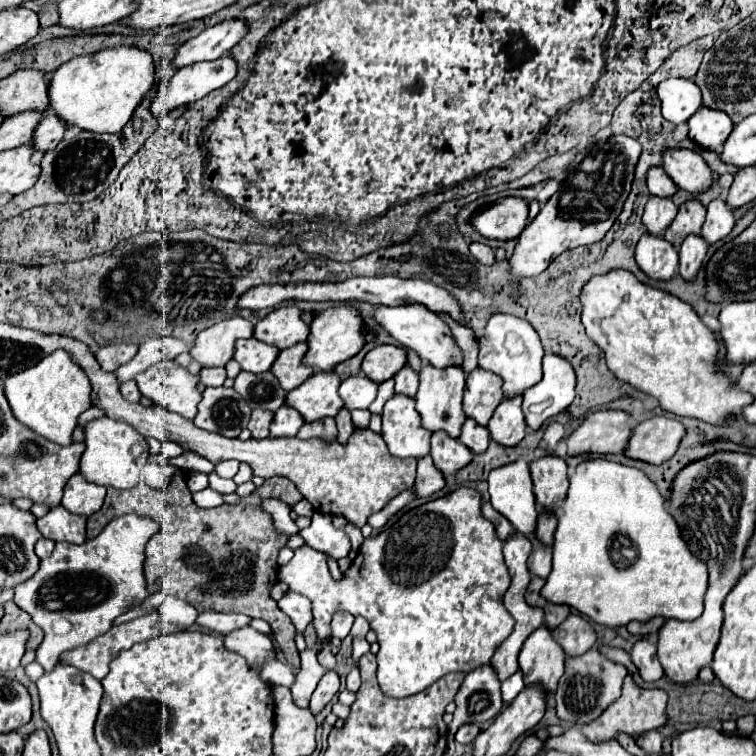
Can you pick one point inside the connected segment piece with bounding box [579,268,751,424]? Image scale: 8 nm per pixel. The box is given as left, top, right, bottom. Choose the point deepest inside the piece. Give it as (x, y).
(655, 342)

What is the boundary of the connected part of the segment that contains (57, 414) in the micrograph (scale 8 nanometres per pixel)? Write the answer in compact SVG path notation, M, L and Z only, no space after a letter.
M63 350L53 352L25 372L5 378L3 388L13 416L35 434L59 446L67 446L71 442L71 434L77 426L77 416L91 408L91 384L85 372L73 364L71 356L67 356Z

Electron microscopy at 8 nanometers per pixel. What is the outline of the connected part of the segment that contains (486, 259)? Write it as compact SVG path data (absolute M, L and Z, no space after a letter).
M473 242L473 244L469 246L469 250L471 250L471 254L473 254L481 264L485 264L485 266L491 266L491 264L495 262L495 252L493 252L493 248L489 248L489 246L481 244L481 242Z

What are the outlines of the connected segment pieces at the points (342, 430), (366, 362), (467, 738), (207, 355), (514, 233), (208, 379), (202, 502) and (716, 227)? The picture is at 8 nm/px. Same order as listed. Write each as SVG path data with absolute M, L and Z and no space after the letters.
M341 408L339 414L337 414L337 418L335 418L335 422L337 422L337 428L339 428L339 438L337 440L341 444L345 444L347 438L349 438L349 434L353 432L353 422L351 422L349 410L347 408Z
M381 344L365 354L361 370L367 378L379 384L389 380L395 372L399 372L405 366L405 362L407 362L407 356L401 346Z
M465 724L463 728L459 728L457 730L457 734L455 734L455 740L457 742L461 742L461 744L469 744L469 742L473 742L475 738L477 738L477 734L481 732L481 728L477 726L477 724Z
M239 316L227 318L201 330L189 354L201 366L225 366L233 358L233 344L237 338L253 336L253 324Z
M499 198L491 206L471 216L471 226L485 238L511 240L521 234L527 222L529 208L523 198Z
M201 368L199 372L199 382L203 386L223 386L225 378L225 368Z
M205 488L201 492L195 492L193 494L193 500L195 500L197 506L203 506L203 508L215 508L215 506L225 504L223 502L223 494L219 494L219 492L211 490L211 488Z
M717 198L707 206L707 220L701 228L701 236L709 244L713 244L713 242L725 238L733 230L733 224L735 224L733 210L727 206L725 200Z

